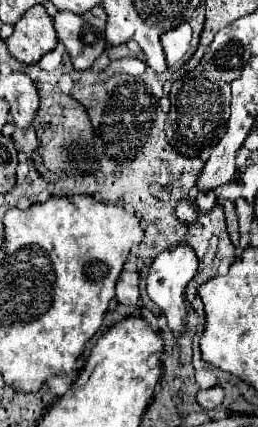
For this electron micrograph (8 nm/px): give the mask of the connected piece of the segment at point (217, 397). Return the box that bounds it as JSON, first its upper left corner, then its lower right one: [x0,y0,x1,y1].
[197,386,225,410]

